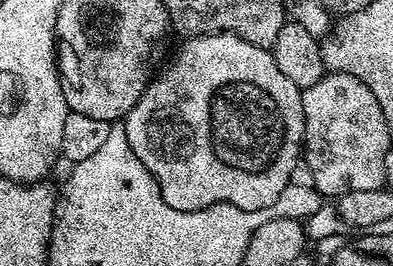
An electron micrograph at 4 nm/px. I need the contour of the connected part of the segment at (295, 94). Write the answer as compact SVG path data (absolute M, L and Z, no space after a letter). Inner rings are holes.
M208 33L202 37L191 37L180 42L181 50L173 57L173 62L169 66L166 64L150 81L145 88L145 94L139 99L139 103L135 103L135 107L123 118L123 128L127 135L127 143L131 143L131 151L135 151L135 155L139 155L139 163L143 163L143 167L147 167L147 171L151 171L151 175L155 179L155 183L161 192L161 198L164 199L171 207L175 207L175 211L191 211L192 209L204 209L206 205L234 205L243 211L259 211L271 207L275 203L275 199L279 199L279 191L283 191L283 187L287 187L293 180L293 168L299 165L299 158L303 153L303 142L305 140L305 116L303 115L303 103L301 102L302 90L295 87L295 83L291 83L291 79L287 79L287 75L283 75L283 71L279 71L279 67L275 67L275 59L272 52L263 47L255 47L255 43L247 43L247 39L237 37L233 33Z

